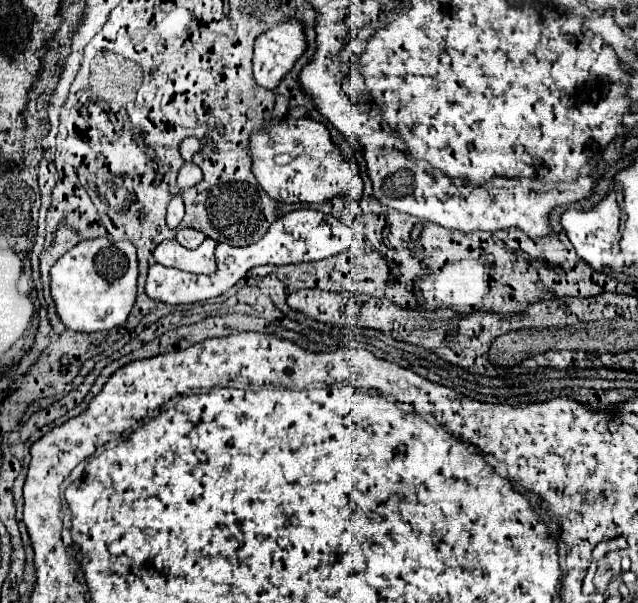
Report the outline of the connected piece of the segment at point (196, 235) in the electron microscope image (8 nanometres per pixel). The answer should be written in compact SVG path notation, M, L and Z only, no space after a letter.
M188 228L188 230L178 230L176 234L176 240L184 246L184 248L198 248L202 242L204 242L204 234L194 230L194 228Z

